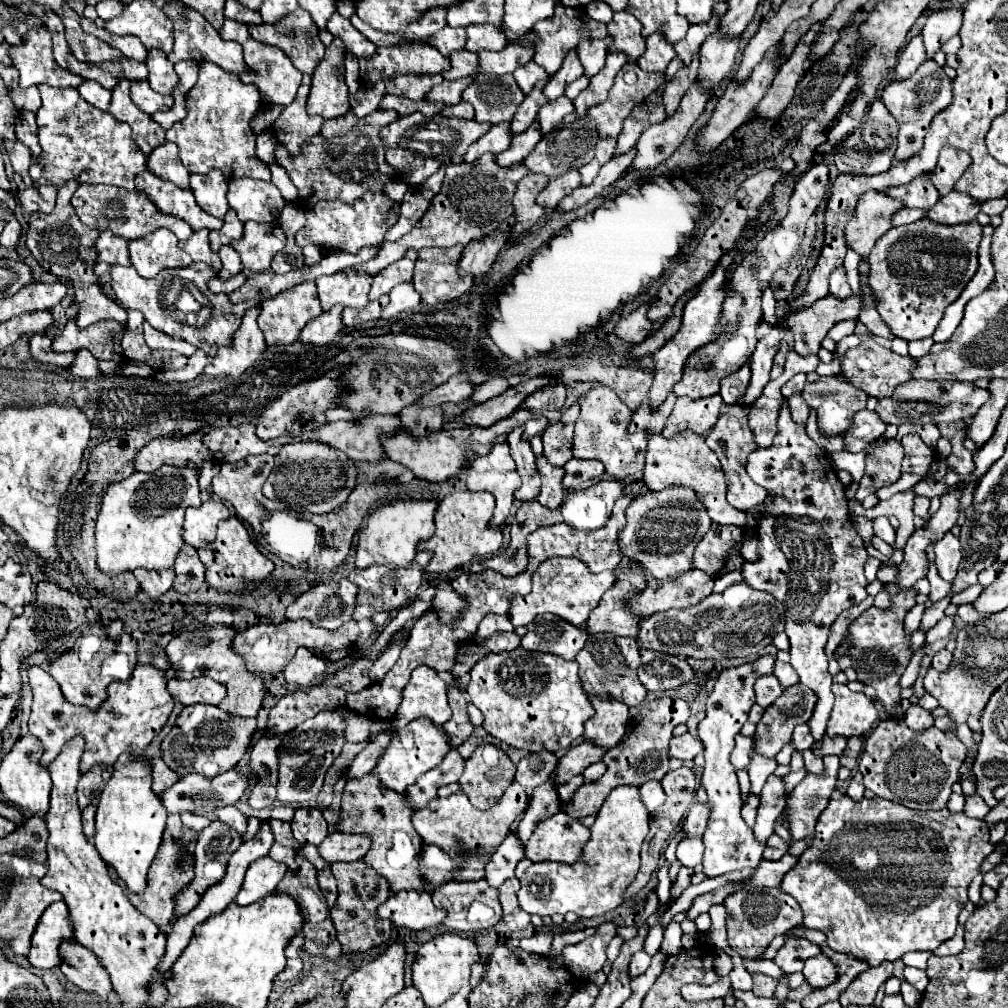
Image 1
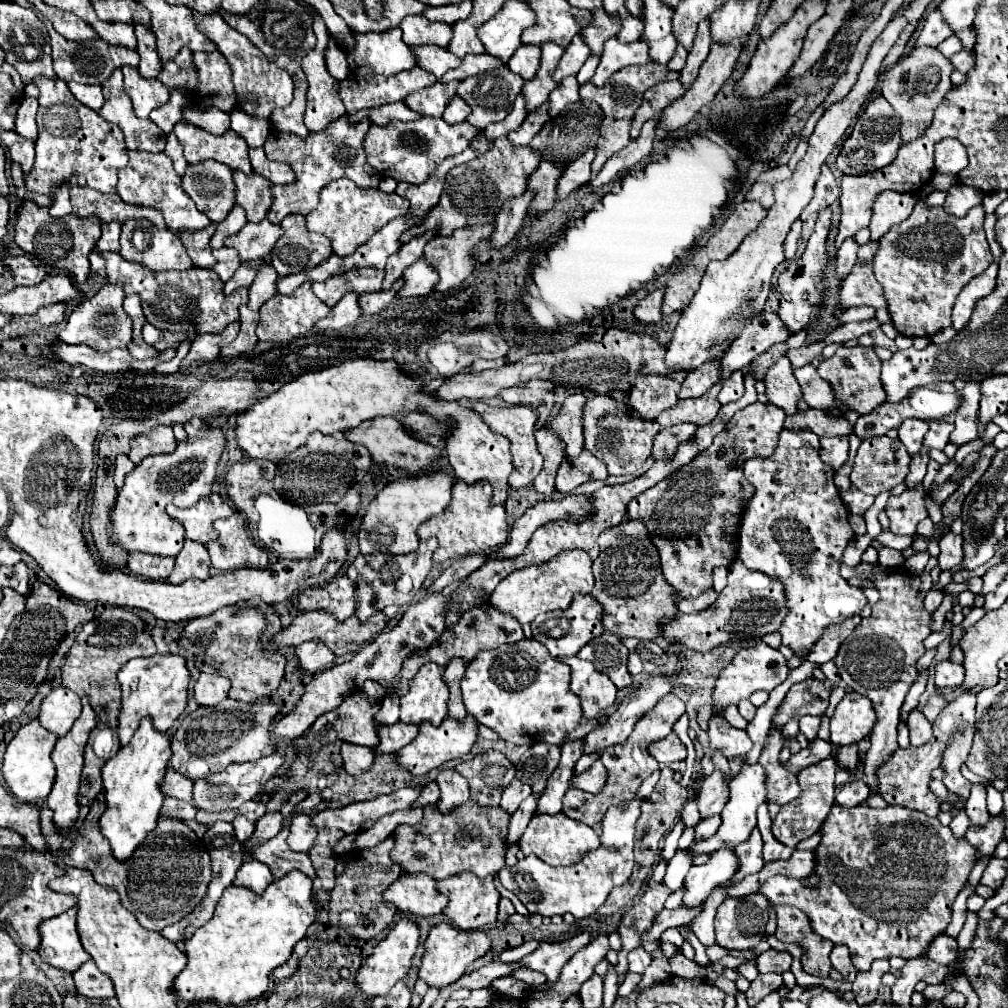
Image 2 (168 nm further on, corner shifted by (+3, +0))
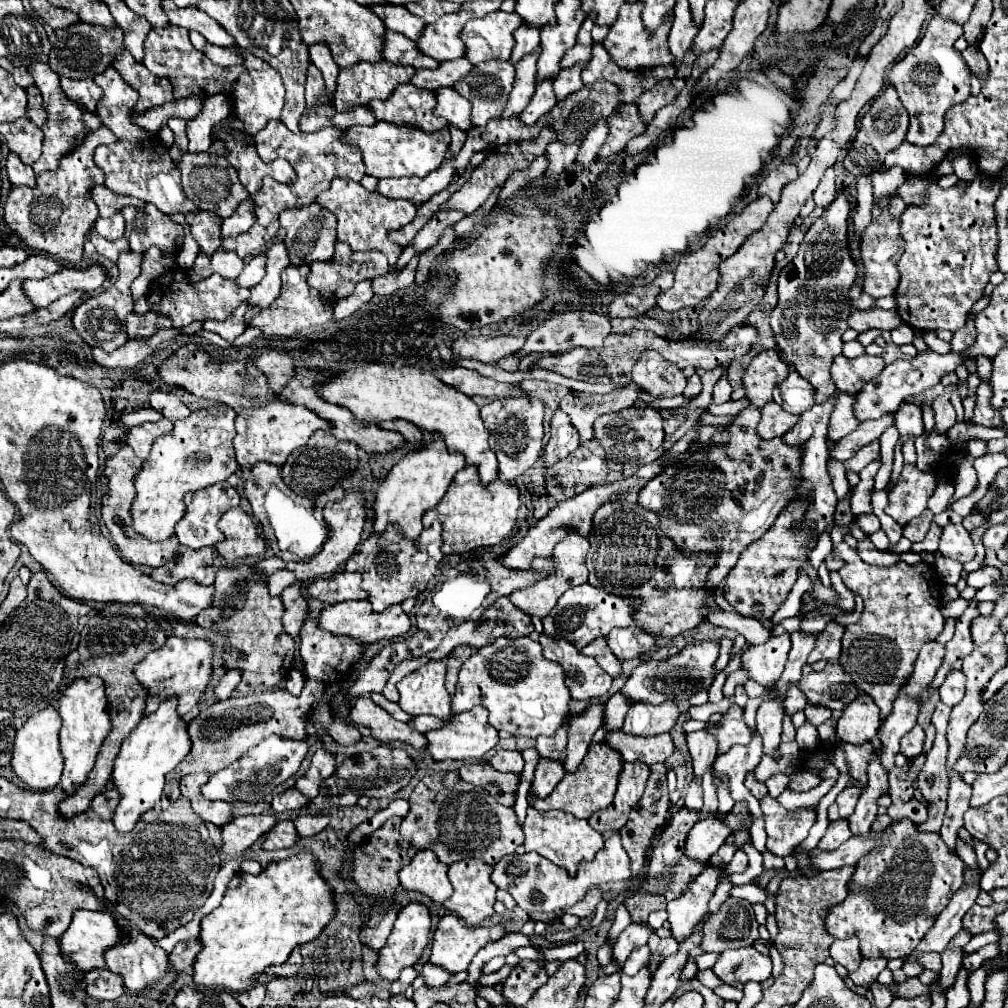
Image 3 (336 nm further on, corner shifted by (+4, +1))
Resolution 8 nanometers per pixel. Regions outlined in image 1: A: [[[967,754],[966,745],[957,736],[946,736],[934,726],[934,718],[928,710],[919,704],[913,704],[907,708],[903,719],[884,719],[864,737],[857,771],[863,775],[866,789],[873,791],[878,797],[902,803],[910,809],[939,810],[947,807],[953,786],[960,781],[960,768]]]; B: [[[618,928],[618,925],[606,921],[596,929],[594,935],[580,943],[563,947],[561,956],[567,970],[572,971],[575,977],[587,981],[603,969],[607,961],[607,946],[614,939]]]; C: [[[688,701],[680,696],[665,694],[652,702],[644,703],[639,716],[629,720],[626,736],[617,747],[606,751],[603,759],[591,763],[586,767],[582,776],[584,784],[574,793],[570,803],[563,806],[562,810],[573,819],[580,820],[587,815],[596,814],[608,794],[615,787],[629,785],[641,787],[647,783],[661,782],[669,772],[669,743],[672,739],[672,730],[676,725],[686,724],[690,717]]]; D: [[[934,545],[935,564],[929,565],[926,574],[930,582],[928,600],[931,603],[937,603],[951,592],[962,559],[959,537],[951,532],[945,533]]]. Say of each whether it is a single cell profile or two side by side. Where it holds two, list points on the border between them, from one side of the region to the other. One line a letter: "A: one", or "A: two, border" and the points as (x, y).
A: two, border (902, 720), (913, 730), (924, 730), (929, 726), (933, 726)
B: one
C: two, border (601, 759), (606, 769), (598, 778), (585, 782)
D: two, border (935, 564), (937, 573), (952, 584)

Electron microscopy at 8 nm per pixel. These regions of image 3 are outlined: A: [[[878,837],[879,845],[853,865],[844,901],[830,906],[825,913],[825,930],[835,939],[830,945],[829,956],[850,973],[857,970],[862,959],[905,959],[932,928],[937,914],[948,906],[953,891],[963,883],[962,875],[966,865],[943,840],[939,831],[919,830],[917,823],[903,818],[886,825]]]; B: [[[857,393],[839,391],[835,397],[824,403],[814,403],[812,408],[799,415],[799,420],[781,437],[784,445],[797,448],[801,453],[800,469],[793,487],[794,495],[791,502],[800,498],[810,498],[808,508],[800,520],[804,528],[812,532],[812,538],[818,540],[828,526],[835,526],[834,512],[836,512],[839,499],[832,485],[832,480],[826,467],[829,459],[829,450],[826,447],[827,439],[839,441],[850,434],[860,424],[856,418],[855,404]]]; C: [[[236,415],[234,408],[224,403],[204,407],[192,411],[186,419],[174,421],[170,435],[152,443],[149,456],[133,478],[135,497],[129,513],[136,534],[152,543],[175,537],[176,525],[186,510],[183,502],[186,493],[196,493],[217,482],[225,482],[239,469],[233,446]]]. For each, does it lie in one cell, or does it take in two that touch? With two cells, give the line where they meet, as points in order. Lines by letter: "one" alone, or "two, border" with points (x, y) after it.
A: two, border (835, 939), (854, 937), (858, 942), (859, 953), (862, 958)
B: two, border (834, 397), (827, 423), (827, 438)
C: one

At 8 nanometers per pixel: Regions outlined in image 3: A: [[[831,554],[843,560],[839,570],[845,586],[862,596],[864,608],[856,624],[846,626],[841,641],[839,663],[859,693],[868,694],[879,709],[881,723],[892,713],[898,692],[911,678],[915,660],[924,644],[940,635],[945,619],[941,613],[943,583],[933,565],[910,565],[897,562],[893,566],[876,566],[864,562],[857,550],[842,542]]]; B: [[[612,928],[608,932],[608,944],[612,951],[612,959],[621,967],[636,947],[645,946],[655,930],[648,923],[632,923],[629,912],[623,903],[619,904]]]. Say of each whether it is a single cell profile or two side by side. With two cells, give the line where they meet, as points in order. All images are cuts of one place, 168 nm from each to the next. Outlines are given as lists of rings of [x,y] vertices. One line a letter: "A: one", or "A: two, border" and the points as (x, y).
A: one
B: two, border (631, 923), (619, 934), (613, 948)

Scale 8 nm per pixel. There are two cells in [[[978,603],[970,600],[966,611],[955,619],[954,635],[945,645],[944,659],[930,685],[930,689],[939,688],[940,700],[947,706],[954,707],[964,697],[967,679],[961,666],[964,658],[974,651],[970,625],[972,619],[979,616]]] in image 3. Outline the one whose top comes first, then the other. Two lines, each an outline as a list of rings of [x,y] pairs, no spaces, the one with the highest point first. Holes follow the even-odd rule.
[[[970,600],[966,611],[959,618],[955,619],[955,632],[951,640],[945,645],[945,655],[938,667],[936,677],[931,682],[930,689],[943,684],[946,676],[952,670],[959,670],[964,658],[967,658],[974,651],[975,645],[972,641],[970,625],[974,618],[979,616],[978,603]]]
[[[962,669],[952,670],[938,687],[940,700],[947,706],[954,707],[964,697],[966,680]]]

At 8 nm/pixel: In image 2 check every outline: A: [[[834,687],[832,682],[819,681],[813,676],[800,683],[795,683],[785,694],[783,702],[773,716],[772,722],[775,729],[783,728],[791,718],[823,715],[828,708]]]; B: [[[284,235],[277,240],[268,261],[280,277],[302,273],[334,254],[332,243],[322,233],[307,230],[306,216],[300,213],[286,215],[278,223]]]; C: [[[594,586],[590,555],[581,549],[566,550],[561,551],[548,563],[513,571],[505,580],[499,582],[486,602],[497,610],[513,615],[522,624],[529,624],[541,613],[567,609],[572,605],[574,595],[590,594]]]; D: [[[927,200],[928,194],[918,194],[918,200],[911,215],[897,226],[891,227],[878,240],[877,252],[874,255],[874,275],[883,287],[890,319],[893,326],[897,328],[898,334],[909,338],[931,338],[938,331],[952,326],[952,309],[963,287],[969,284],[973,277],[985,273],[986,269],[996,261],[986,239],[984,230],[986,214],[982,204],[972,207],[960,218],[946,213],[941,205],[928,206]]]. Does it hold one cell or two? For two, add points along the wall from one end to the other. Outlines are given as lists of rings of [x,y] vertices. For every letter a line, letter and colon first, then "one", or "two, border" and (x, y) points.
A: one
B: one
C: one
D: one

